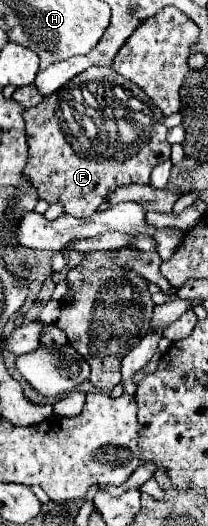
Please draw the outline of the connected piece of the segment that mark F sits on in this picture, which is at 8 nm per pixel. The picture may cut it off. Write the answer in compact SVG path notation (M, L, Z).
M91 66L85 72L71 78L59 92L43 98L41 104L25 108L23 112L29 158L23 170L23 178L31 182L41 200L49 204L61 202L65 212L75 218L89 218L105 196L127 184L149 184L151 170L169 160L171 146L165 140L167 128L163 126L163 114L147 100L145 92L131 84L131 80L111 72L111 68Z

